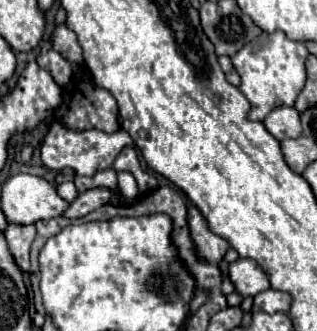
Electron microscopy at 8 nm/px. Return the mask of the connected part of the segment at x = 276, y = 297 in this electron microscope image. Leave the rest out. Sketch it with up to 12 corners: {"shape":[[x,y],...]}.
{"shape":[[266,289],[254,297],[254,311],[288,313],[292,297]]}

